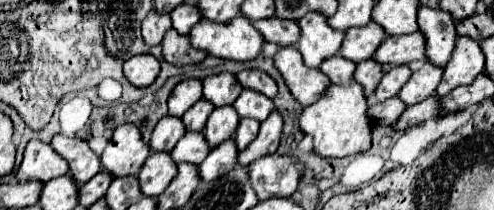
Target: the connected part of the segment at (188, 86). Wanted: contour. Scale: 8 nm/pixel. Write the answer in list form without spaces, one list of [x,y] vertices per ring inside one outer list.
[[[183,80],[179,82],[169,96],[169,116],[181,118],[195,102],[201,100],[201,80]]]

